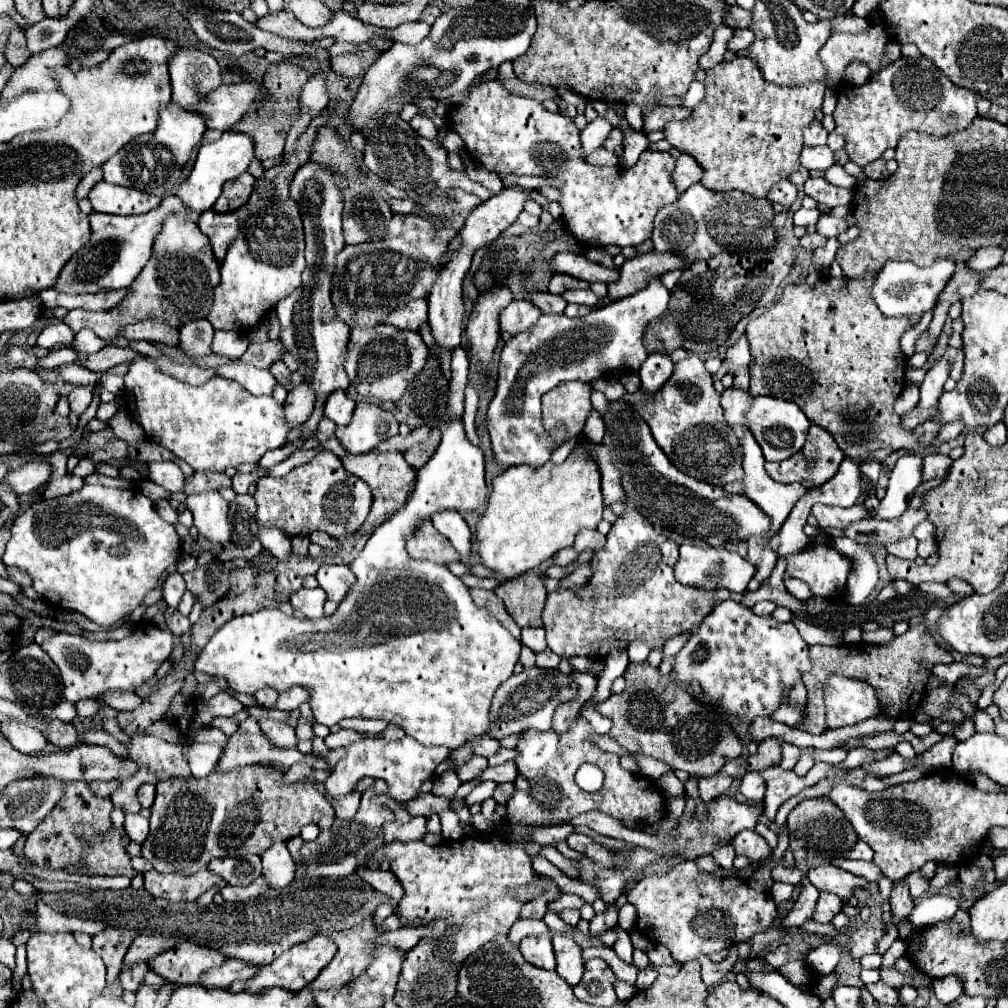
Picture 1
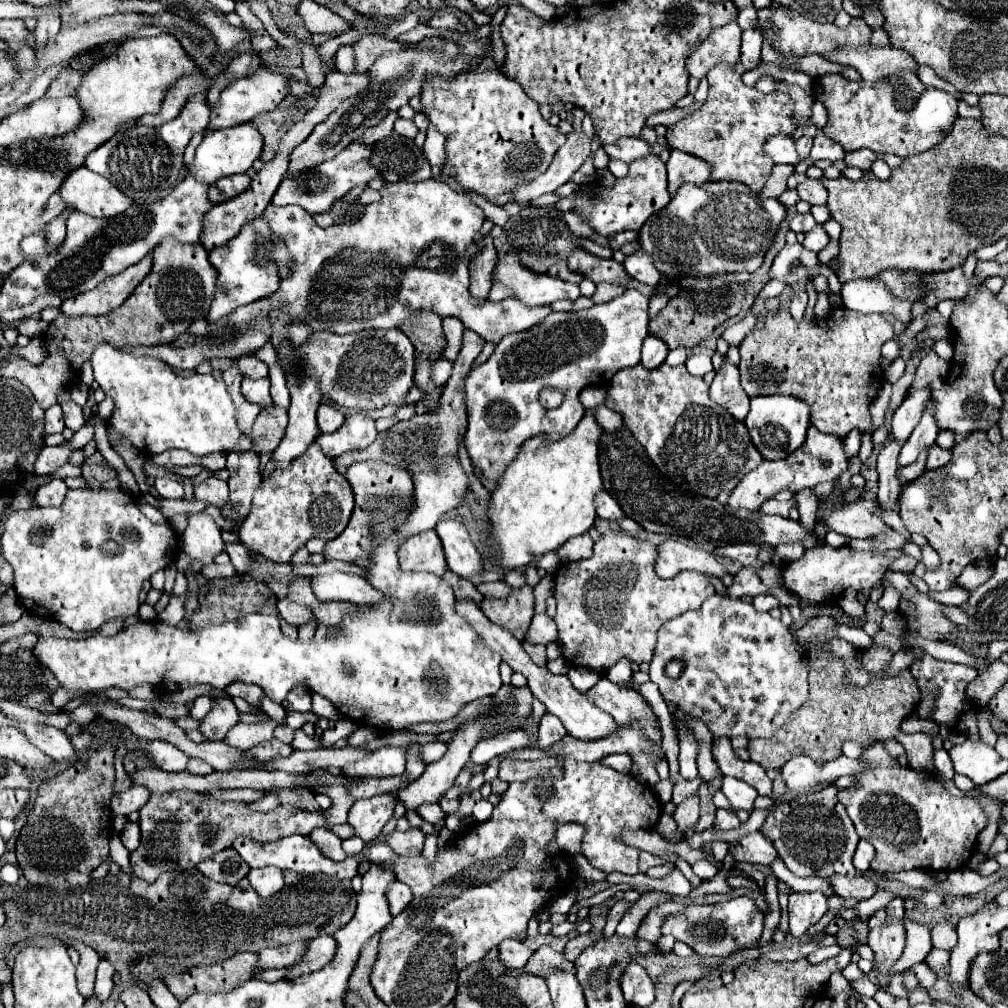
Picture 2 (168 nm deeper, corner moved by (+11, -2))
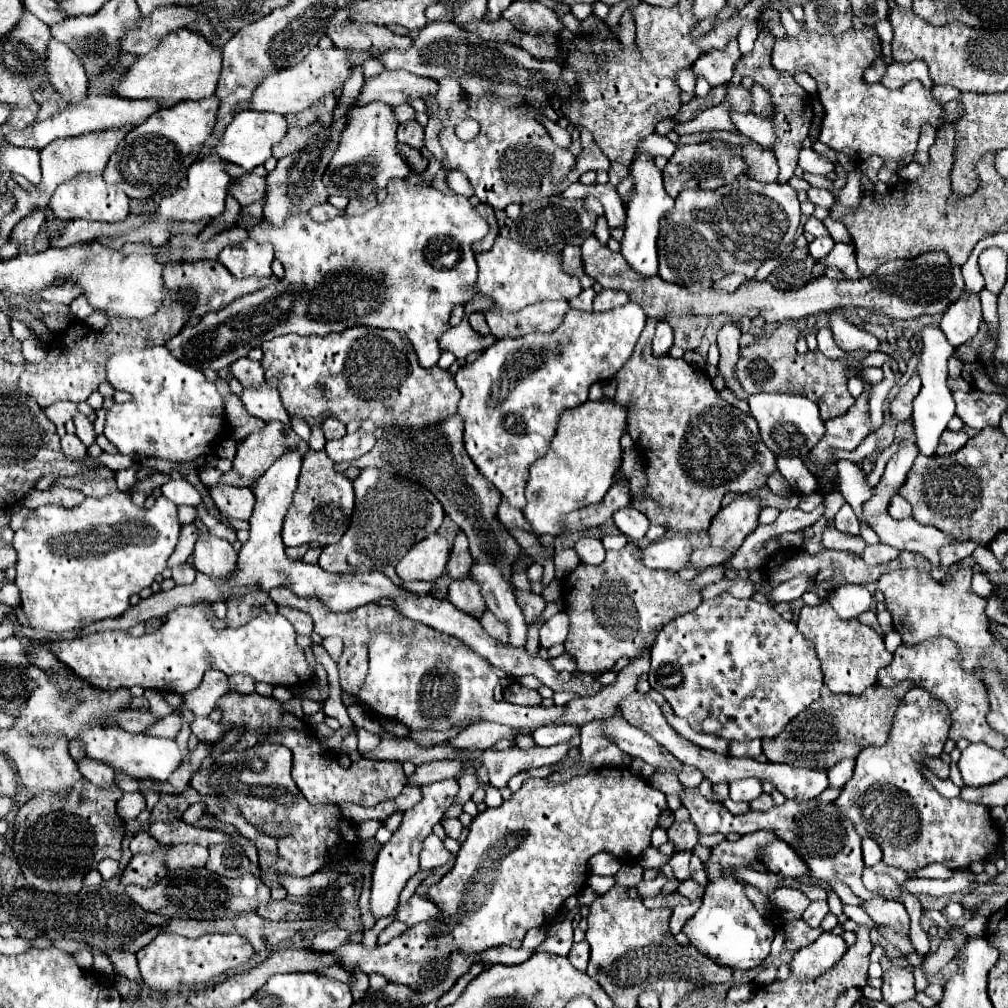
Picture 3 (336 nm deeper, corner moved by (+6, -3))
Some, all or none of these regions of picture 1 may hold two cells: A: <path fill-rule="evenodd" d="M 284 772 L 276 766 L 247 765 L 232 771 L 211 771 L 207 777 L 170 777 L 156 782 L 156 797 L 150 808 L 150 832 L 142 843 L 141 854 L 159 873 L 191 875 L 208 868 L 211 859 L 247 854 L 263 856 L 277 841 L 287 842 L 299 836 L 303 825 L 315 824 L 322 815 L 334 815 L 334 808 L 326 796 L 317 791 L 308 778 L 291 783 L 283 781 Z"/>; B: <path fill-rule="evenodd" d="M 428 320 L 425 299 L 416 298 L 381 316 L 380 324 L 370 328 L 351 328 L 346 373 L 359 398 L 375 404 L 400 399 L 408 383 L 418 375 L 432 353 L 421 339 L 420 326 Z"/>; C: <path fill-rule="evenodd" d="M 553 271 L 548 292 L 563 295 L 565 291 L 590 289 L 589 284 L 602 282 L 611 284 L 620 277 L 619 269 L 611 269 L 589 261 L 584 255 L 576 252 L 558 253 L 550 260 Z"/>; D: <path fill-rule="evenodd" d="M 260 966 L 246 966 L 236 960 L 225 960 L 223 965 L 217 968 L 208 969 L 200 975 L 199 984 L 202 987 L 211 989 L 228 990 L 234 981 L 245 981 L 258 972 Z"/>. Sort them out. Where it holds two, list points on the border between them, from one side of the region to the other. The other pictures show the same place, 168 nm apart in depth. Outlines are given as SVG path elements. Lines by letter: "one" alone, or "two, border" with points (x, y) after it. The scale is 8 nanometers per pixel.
A: one
B: two, border (380, 324), (388, 323), (398, 328), (408, 328), (417, 331)
C: two, border (553, 274), (567, 274), (574, 278), (586, 280), (589, 283)
D: one

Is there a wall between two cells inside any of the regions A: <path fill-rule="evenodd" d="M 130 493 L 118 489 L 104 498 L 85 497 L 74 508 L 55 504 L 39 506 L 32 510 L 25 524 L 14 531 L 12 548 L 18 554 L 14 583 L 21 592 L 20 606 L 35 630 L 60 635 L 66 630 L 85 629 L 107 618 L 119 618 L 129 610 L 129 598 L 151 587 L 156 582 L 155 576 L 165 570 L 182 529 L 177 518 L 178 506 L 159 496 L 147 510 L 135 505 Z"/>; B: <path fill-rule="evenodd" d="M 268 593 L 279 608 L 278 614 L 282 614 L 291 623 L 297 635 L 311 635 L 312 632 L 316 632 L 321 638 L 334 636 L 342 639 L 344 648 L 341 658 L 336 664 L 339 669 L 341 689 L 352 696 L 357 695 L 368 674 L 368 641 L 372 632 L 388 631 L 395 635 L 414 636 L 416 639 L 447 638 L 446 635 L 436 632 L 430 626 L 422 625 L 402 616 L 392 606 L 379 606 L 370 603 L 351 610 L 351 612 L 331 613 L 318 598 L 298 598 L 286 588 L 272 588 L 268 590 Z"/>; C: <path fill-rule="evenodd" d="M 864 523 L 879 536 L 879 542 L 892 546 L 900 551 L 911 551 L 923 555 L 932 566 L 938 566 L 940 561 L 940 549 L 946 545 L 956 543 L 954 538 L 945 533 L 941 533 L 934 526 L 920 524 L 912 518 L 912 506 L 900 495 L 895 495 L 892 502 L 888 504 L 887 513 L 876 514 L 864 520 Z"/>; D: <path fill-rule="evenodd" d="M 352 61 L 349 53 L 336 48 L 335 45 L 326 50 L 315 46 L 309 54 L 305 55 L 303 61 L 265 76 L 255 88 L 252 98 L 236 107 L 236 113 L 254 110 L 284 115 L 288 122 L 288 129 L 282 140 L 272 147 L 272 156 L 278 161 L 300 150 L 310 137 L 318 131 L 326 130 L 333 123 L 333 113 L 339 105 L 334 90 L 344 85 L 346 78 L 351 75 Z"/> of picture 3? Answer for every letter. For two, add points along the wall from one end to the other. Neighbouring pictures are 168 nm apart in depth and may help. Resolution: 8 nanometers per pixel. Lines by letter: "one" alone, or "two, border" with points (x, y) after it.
A: one
B: two, border (278, 606), (289, 605), (304, 611), (312, 619), (314, 631)
C: two, border (887, 513), (897, 519), (911, 517)
D: two, border (333, 93), (325, 93), (307, 109), (284, 115)

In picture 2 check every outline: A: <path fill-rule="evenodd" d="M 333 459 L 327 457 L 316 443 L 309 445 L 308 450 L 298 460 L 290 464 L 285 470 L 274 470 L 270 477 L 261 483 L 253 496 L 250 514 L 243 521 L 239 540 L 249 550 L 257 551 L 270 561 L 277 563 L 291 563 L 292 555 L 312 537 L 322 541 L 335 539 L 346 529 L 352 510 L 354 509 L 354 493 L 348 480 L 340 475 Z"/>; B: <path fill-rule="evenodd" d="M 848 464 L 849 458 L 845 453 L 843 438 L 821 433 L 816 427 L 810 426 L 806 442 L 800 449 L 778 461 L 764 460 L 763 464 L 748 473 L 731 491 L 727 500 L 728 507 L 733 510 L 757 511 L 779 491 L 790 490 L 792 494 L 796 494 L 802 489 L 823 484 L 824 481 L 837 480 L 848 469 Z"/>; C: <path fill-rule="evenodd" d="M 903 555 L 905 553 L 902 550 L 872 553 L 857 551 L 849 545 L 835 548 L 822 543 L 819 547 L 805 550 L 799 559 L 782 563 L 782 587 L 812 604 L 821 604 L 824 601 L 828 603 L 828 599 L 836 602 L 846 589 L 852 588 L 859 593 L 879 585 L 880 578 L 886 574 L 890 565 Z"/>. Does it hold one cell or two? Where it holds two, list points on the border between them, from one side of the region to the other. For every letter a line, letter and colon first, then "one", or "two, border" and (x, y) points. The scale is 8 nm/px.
A: one
B: one
C: one

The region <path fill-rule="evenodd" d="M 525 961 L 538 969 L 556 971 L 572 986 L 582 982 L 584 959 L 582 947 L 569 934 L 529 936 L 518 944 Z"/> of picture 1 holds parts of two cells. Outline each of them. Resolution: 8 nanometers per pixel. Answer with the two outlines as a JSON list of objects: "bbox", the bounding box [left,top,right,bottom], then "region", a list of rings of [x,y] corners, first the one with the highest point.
[{"bbox":[551,933,584,986],"region":[[[551,933],[551,938],[557,963],[555,971],[569,985],[578,986],[584,974],[582,947],[569,934]]]},{"bbox":[518,935,557,971],"region":[[[551,935],[525,937],[518,945],[525,961],[538,969],[555,971],[557,963]]]}]

